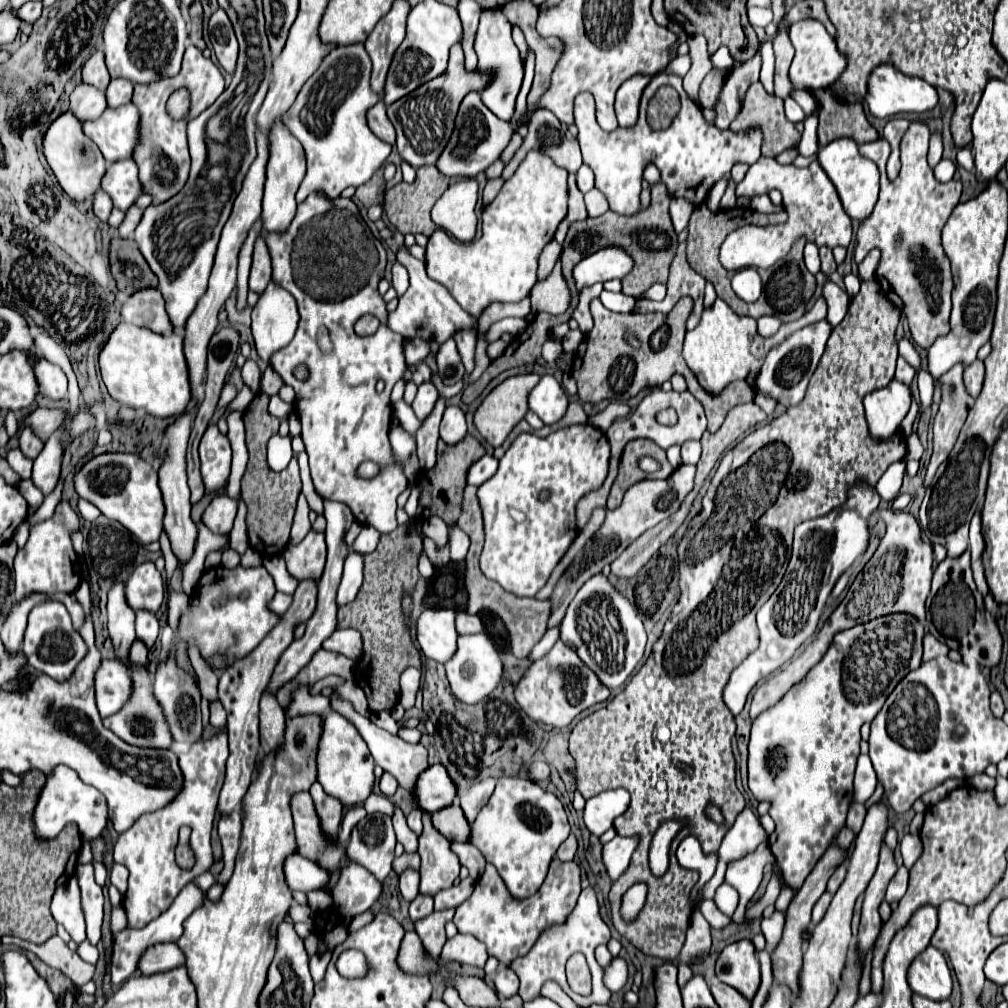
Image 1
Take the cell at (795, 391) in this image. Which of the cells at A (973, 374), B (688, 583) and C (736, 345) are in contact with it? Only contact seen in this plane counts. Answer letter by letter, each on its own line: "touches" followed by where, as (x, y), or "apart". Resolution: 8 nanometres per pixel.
A: apart
B: touches (814, 371)
C: touches (790, 333)

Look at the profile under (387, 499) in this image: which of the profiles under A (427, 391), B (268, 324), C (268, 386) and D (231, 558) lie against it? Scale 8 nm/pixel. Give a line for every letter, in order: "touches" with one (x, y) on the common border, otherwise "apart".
A: apart
B: touches (297, 311)
C: touches (277, 373)
D: apart

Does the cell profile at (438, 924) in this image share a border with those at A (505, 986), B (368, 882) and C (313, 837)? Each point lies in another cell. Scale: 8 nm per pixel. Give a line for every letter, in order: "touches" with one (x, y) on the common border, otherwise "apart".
A: apart
B: apart
C: apart

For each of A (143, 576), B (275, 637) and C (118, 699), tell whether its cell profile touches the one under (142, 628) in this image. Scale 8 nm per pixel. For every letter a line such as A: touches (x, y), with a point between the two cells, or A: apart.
A: touches (146, 609)
B: apart
C: apart

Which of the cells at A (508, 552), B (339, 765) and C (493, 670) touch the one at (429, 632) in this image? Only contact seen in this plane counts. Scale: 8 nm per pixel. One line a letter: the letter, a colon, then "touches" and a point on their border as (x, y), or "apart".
A: apart
B: apart
C: touches (454, 651)

